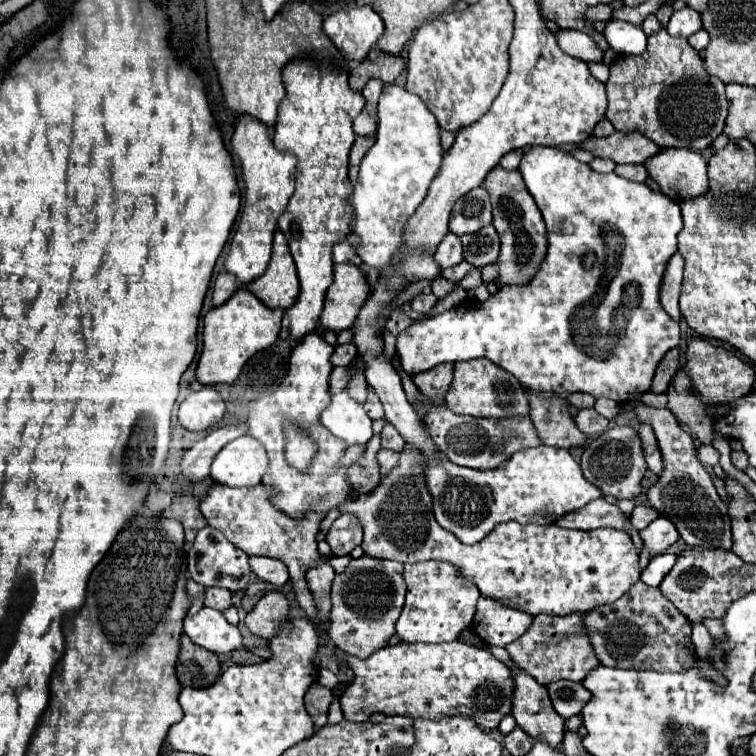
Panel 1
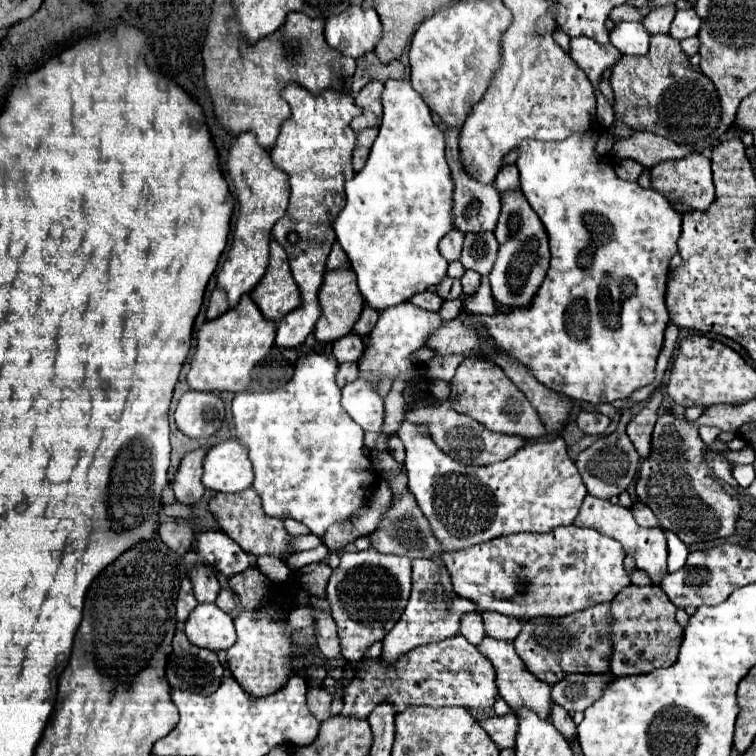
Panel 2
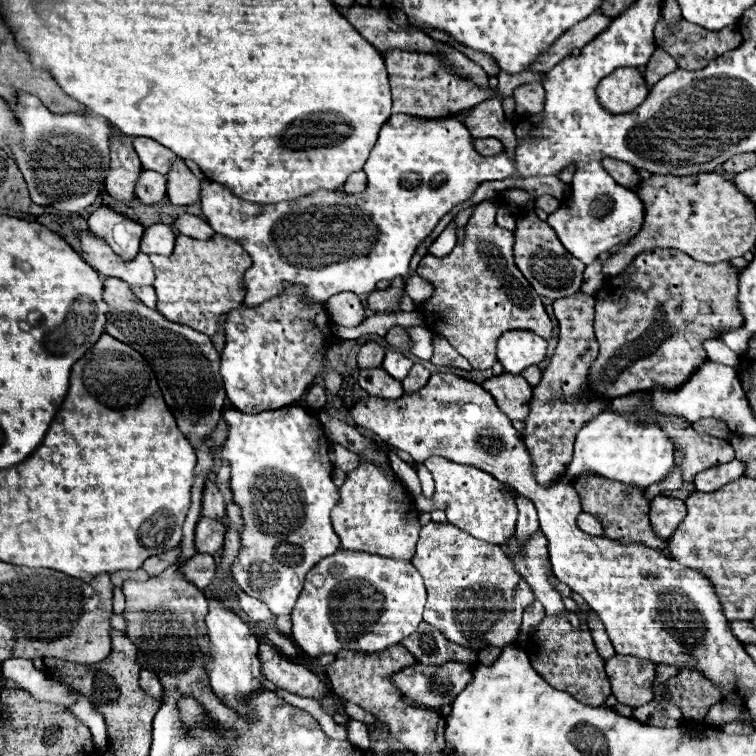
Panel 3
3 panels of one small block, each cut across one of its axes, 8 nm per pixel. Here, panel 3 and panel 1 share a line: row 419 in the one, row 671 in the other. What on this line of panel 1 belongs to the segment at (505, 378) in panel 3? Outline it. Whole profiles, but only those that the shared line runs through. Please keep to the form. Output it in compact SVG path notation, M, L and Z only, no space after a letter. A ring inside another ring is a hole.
M510 666L510 674L514 678L514 694L512 694L512 716L516 724L532 738L542 738L552 746L562 744L564 736L564 718L556 714L552 708L546 686L538 684L528 672L522 668Z

